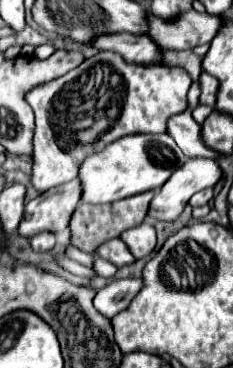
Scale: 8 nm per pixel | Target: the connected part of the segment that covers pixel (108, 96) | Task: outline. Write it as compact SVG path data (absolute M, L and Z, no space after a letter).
M102 51L86 59L80 67L62 75L56 81L44 83L26 95L26 101L36 113L36 133L34 133L34 167L32 167L32 185L38 193L44 193L52 187L72 181L78 175L80 163L84 157L94 151L102 151L112 141L136 135L136 133L164 133L166 123L172 115L178 115L188 109L188 87L192 79L182 67L172 67L166 63L156 65L138 65L128 63L112 51Z

